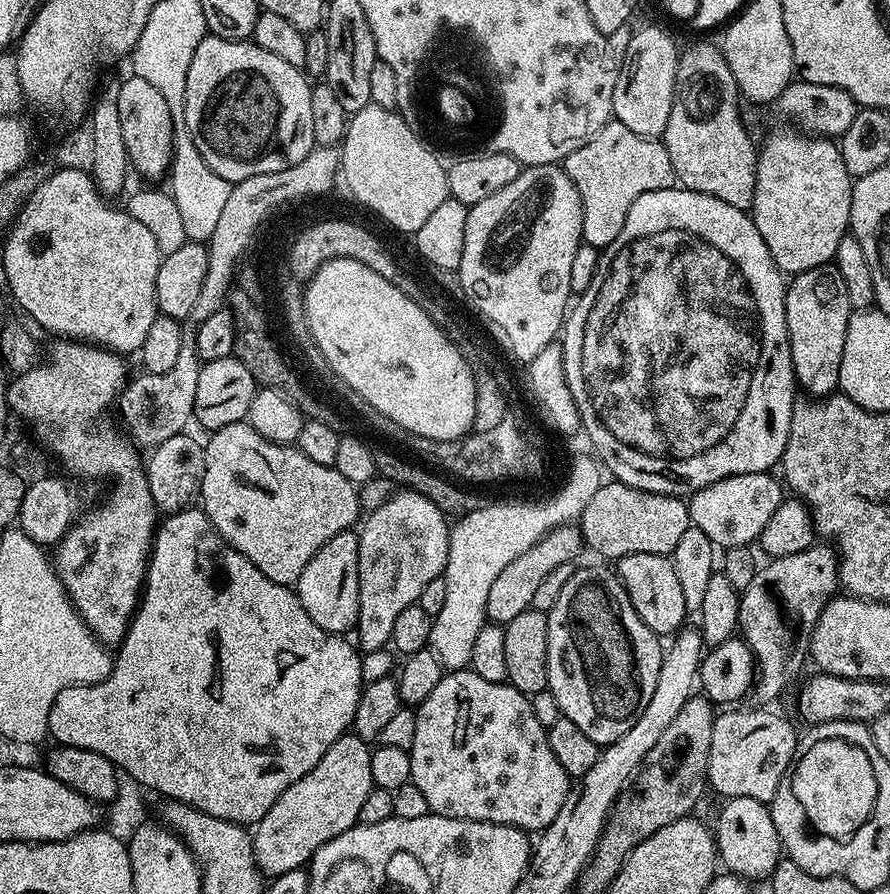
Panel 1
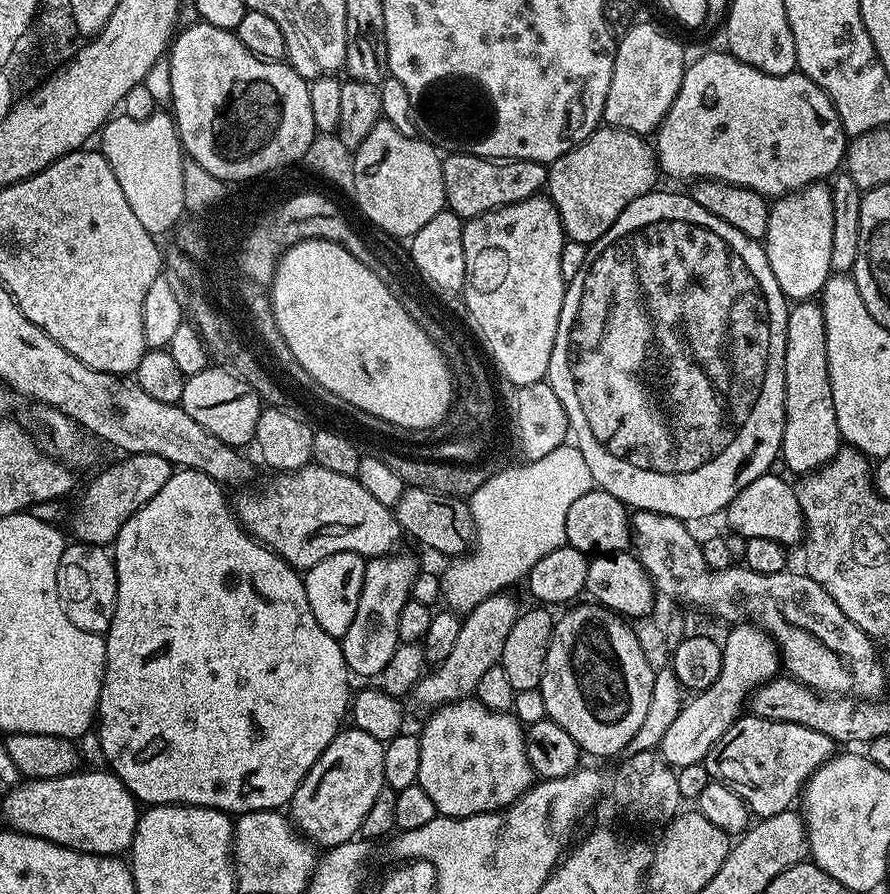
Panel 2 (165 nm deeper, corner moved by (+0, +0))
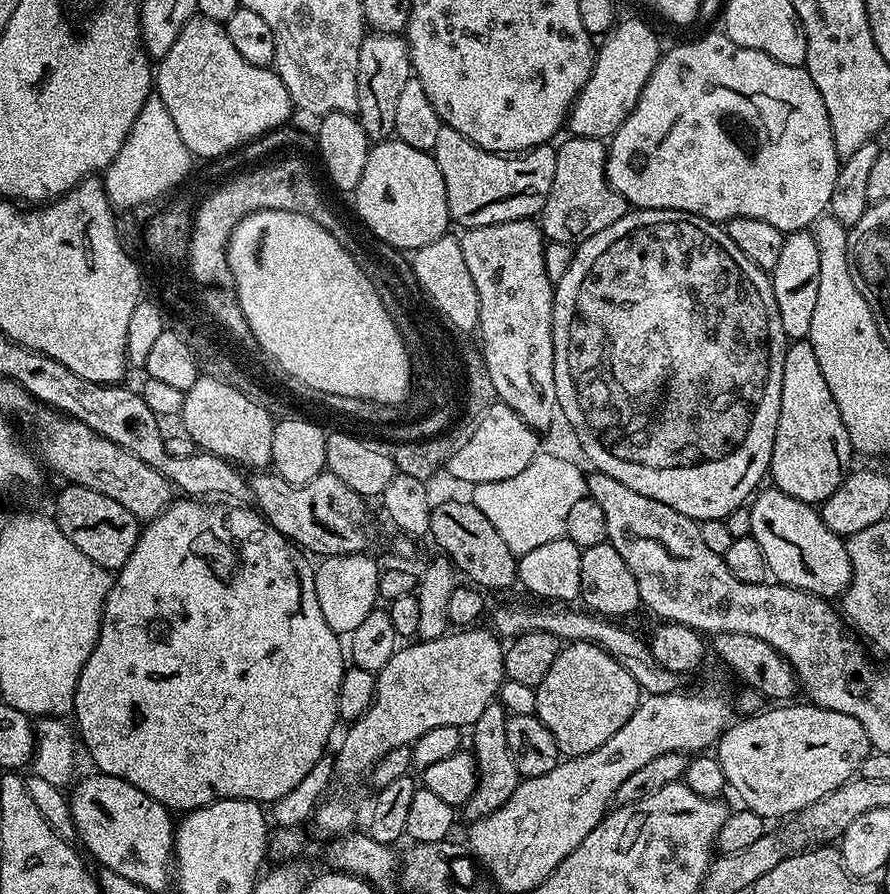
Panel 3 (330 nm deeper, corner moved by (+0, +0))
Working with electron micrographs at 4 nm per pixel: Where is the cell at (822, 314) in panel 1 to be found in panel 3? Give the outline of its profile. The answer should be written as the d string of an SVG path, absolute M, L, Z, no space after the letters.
M807 340L791 341L782 366L782 402L778 414L778 430L774 434L771 483L781 492L790 494L790 498L798 498L807 504L819 506L826 498L830 498L830 494L834 494L834 490L838 490L838 486L844 481L846 470L853 467L852 459L854 459L852 443L846 434L842 414L838 414L838 402L834 402L834 394L830 394L826 378L822 378L814 346L810 346Z

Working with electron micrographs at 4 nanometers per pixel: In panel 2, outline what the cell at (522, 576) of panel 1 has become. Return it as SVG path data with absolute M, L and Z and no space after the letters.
M508 594L491 596L472 612L461 619L458 638L450 654L441 664L435 665L431 670L425 671L414 689L414 697L420 704L425 704L428 710L435 710L441 704L453 704L459 700L469 699L475 693L478 682L486 675L486 670L497 667L502 654L502 646L506 646L506 637L514 626L518 615L518 607Z

